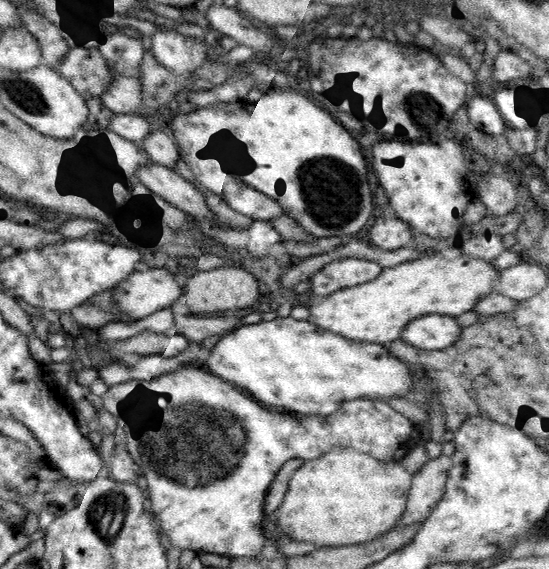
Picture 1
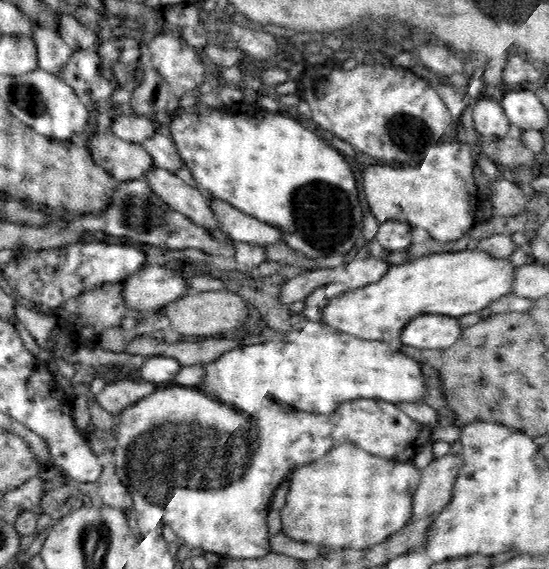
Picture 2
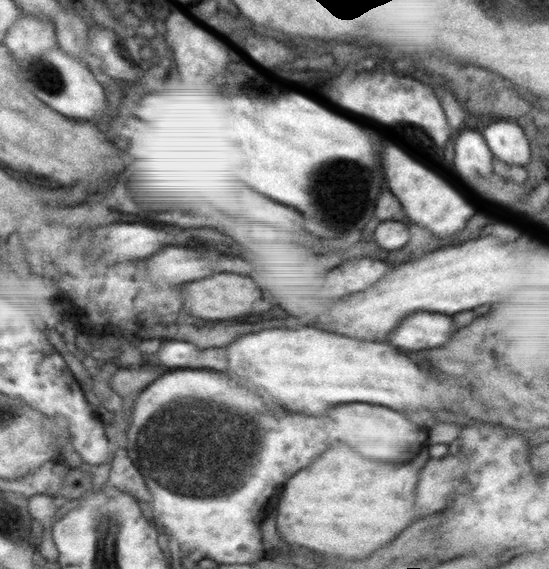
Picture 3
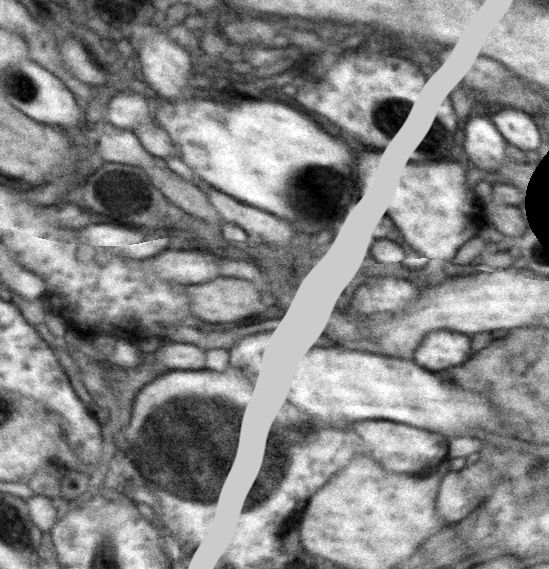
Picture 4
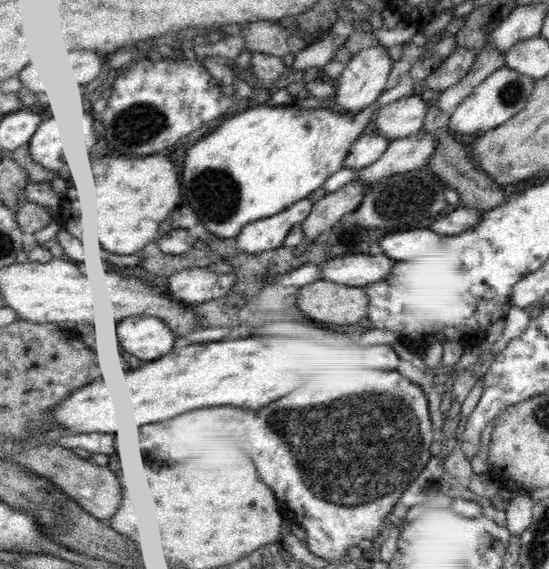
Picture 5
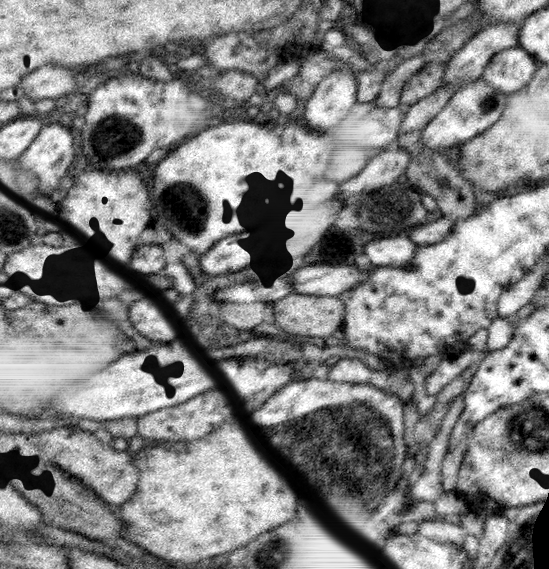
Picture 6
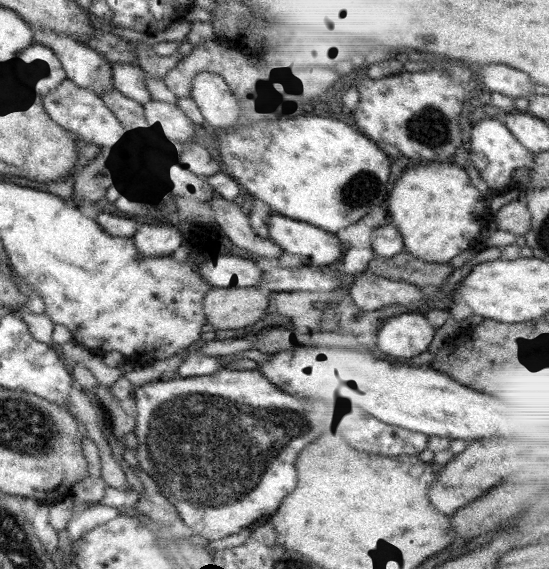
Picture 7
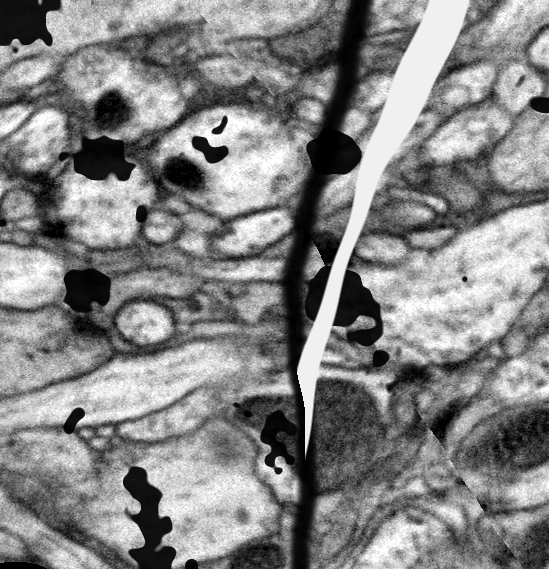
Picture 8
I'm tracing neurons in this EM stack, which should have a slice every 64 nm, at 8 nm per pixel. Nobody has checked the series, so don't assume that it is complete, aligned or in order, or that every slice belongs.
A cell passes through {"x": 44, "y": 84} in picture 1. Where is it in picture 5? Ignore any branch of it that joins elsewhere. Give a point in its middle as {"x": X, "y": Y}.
{"x": 504, "y": 94}

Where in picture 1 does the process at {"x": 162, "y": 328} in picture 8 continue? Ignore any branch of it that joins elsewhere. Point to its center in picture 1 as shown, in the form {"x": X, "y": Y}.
{"x": 432, "y": 333}

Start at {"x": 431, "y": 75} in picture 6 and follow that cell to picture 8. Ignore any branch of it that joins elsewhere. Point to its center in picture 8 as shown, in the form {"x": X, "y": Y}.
{"x": 378, "y": 89}

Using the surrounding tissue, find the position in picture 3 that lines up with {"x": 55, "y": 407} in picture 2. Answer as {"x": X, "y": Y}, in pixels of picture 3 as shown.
{"x": 66, "y": 391}

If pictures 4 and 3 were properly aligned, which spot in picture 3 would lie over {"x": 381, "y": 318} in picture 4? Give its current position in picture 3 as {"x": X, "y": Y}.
{"x": 353, "y": 300}

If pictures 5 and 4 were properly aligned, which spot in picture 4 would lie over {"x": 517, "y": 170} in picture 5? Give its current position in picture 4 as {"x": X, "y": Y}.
{"x": 20, "y": 166}

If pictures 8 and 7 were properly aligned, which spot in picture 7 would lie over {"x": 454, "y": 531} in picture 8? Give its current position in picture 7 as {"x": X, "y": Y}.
{"x": 79, "y": 544}

